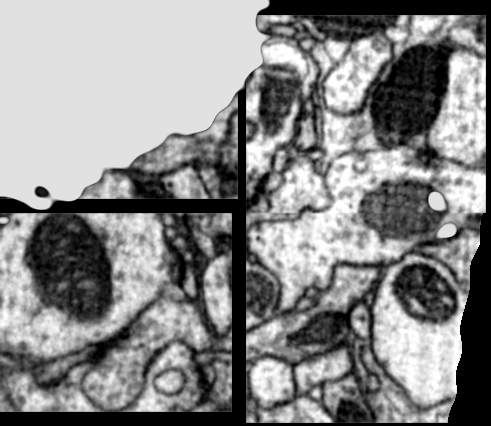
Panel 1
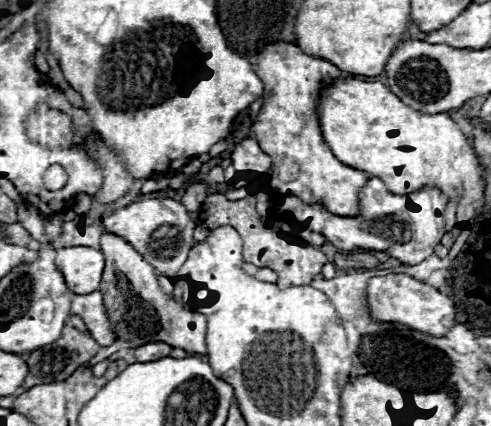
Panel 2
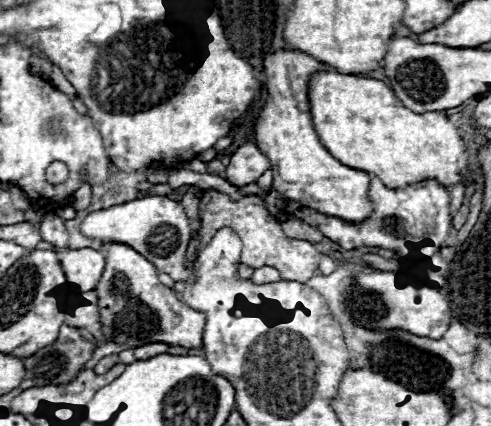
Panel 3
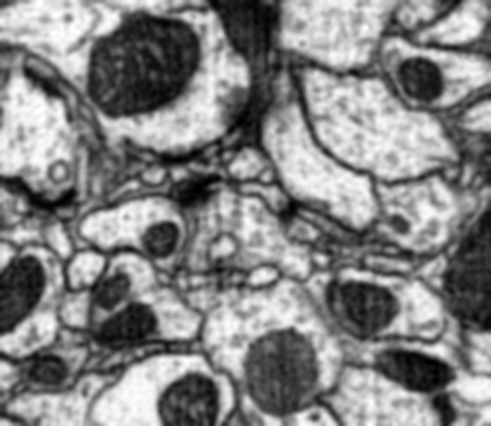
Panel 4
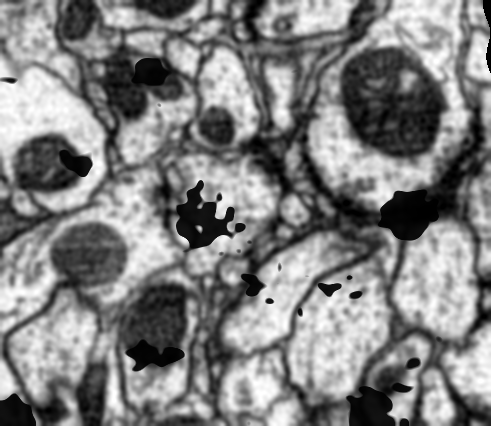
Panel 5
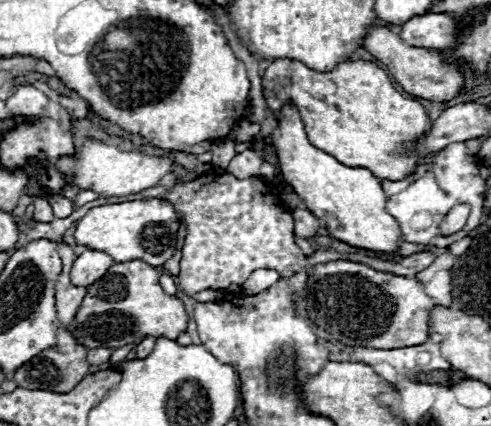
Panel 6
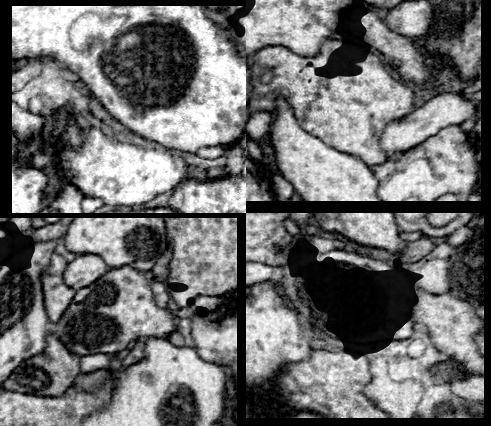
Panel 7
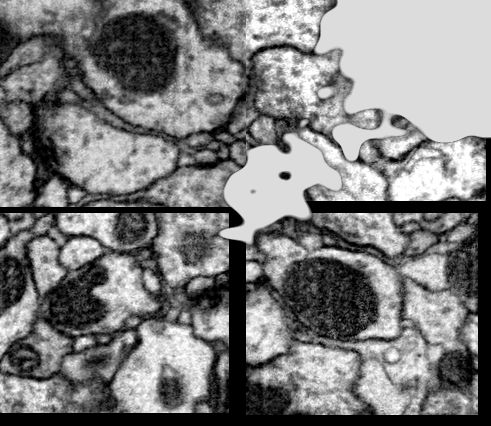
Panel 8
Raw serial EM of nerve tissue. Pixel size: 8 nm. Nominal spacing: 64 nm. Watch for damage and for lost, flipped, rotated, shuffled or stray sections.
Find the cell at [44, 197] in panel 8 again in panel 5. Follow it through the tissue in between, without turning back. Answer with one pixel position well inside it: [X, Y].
[242, 32]

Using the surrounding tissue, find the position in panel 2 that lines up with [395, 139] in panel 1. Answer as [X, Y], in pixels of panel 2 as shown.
[357, 352]

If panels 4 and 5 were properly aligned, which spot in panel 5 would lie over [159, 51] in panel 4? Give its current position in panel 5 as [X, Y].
[404, 120]

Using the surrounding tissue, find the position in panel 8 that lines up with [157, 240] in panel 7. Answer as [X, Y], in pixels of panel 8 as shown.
[149, 221]

